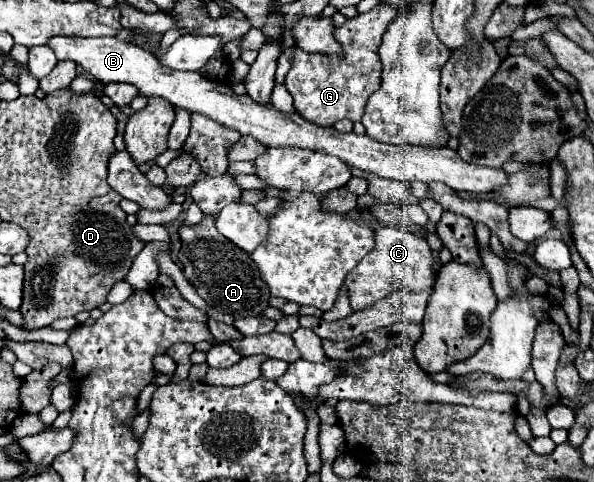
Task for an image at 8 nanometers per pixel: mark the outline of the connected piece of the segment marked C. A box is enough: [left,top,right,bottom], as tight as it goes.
[345,227,435,311]

